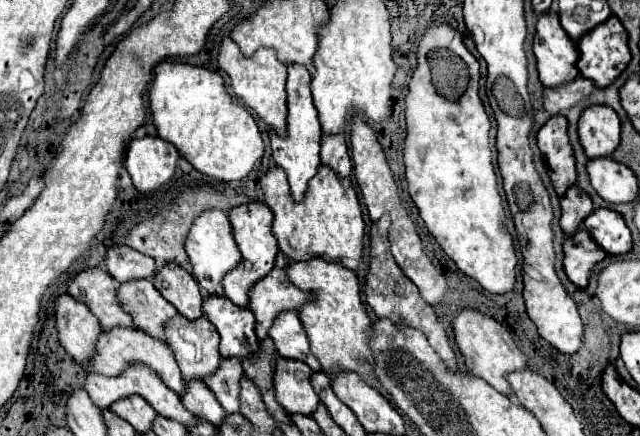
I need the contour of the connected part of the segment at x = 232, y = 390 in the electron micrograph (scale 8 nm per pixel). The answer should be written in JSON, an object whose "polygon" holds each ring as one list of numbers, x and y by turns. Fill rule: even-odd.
{"polygon":[[221,358,221,370,205,378,205,384,215,394,225,412,239,412,239,380,243,376,241,362,237,358]]}

